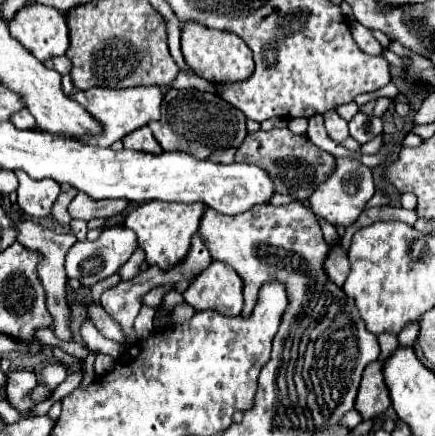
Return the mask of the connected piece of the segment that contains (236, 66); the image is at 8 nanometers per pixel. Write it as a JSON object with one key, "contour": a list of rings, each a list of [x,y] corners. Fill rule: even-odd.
{"contour":[[[187,23],[181,31],[181,51],[187,61],[187,65],[199,75],[205,77],[211,83],[233,83],[243,81],[253,73],[253,53],[245,45],[241,37],[235,37],[235,33],[219,31],[219,29],[207,29],[203,25]]]}

